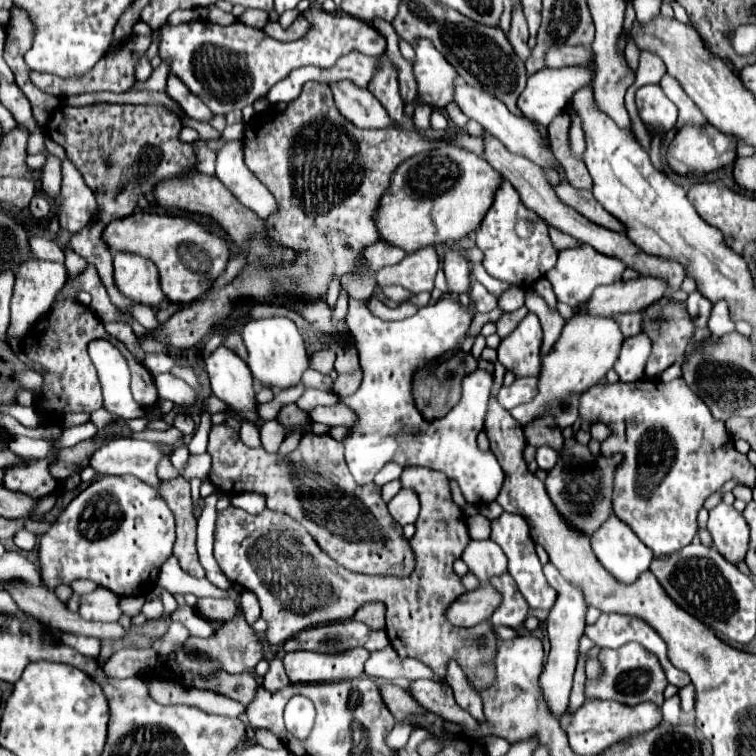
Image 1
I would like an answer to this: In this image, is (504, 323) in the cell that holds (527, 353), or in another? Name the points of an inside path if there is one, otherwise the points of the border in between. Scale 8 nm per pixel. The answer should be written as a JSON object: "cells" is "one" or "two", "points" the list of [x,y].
{"cells":"two","points":[[502,340],[513,334],[517,325],[530,312]]}

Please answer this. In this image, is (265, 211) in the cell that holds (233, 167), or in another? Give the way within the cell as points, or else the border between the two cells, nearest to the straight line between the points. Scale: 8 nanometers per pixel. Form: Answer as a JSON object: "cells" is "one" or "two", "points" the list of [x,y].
{"cells":"one","points":[[254,188]]}

